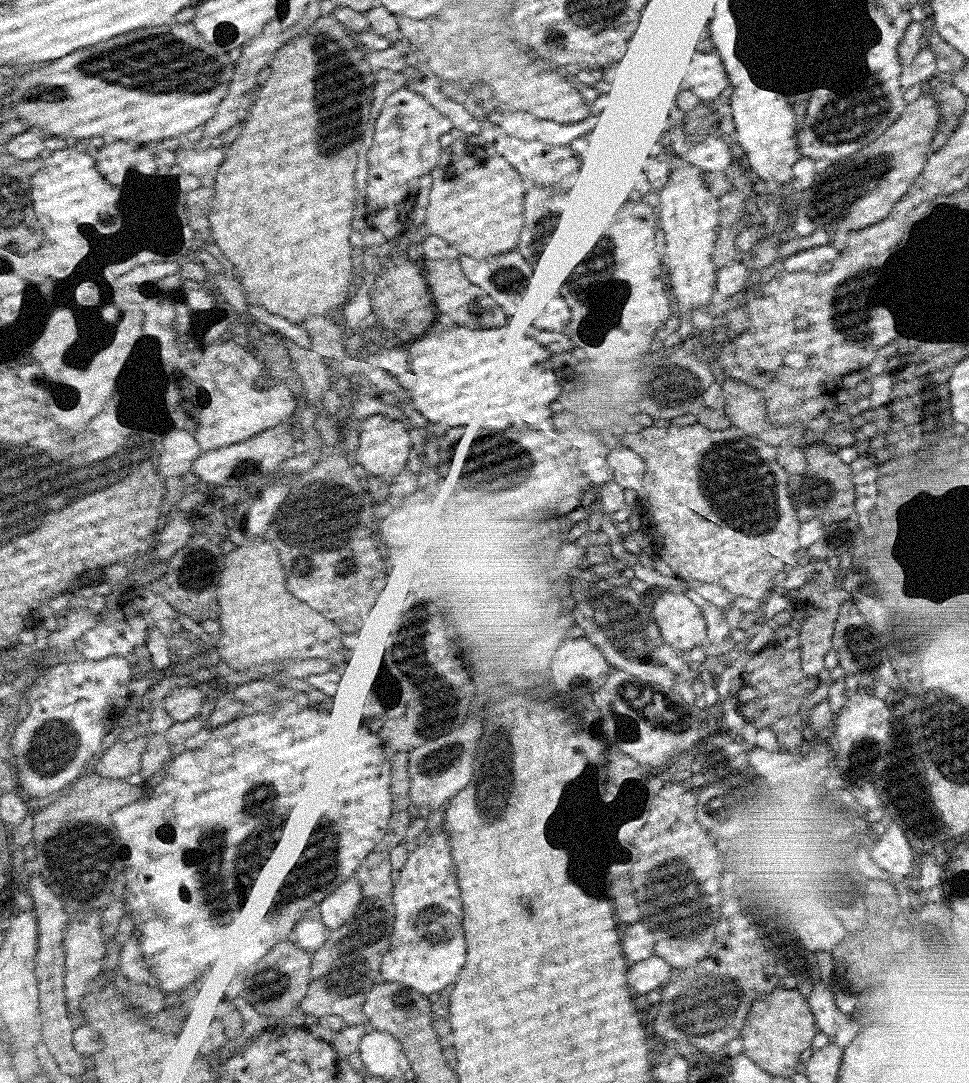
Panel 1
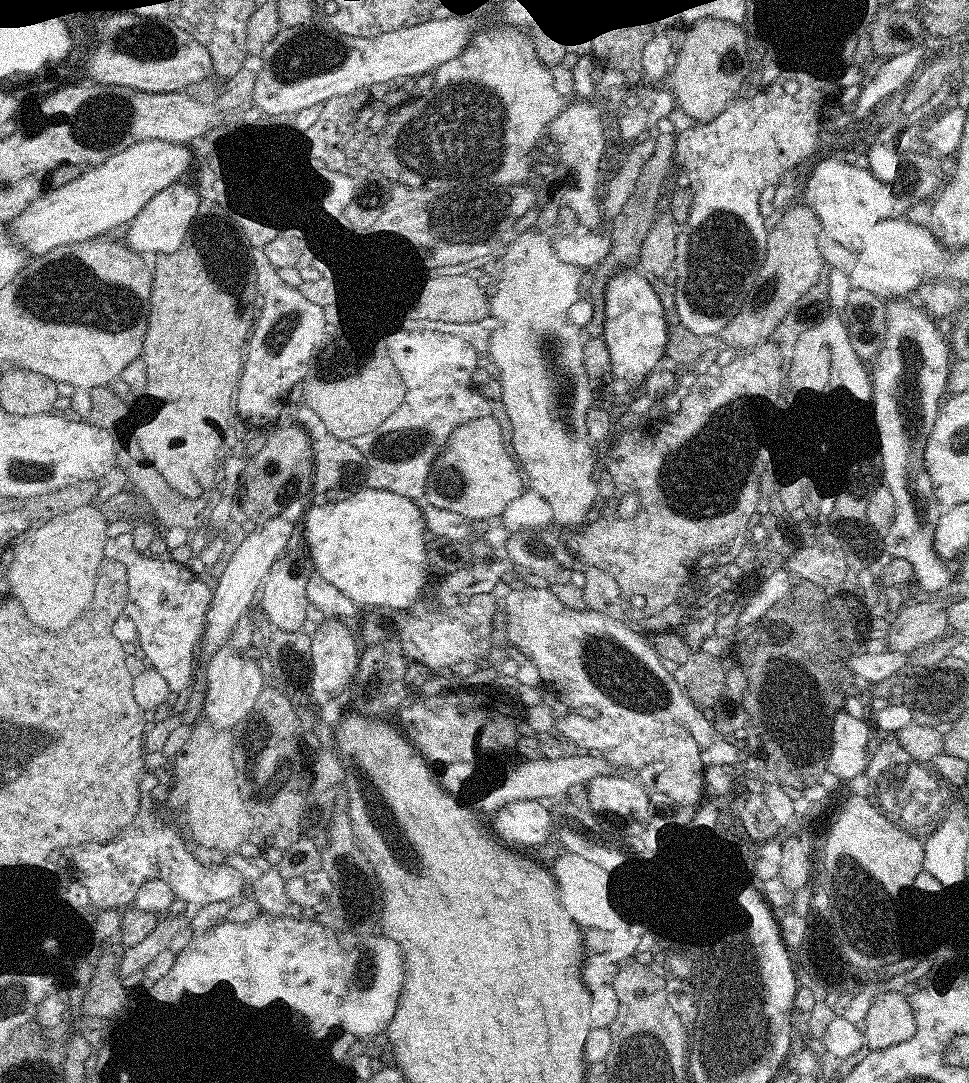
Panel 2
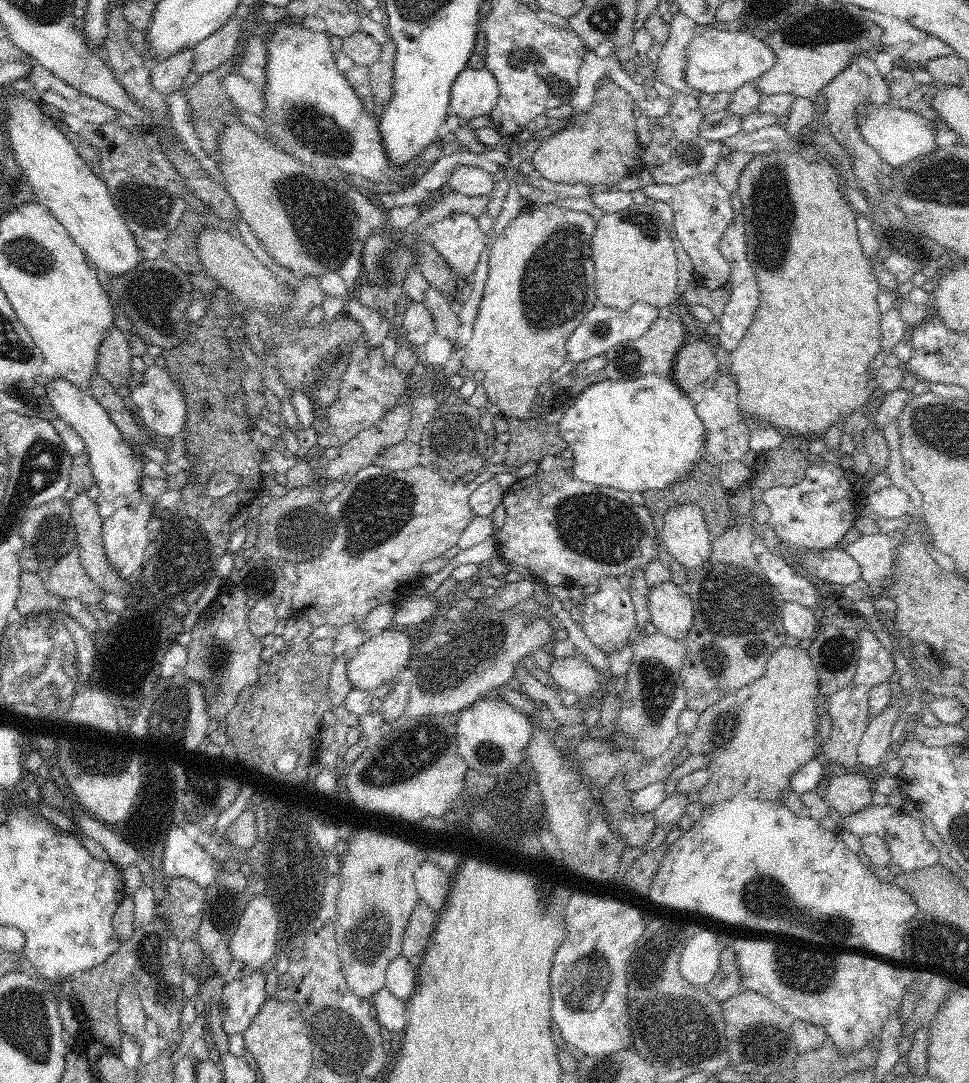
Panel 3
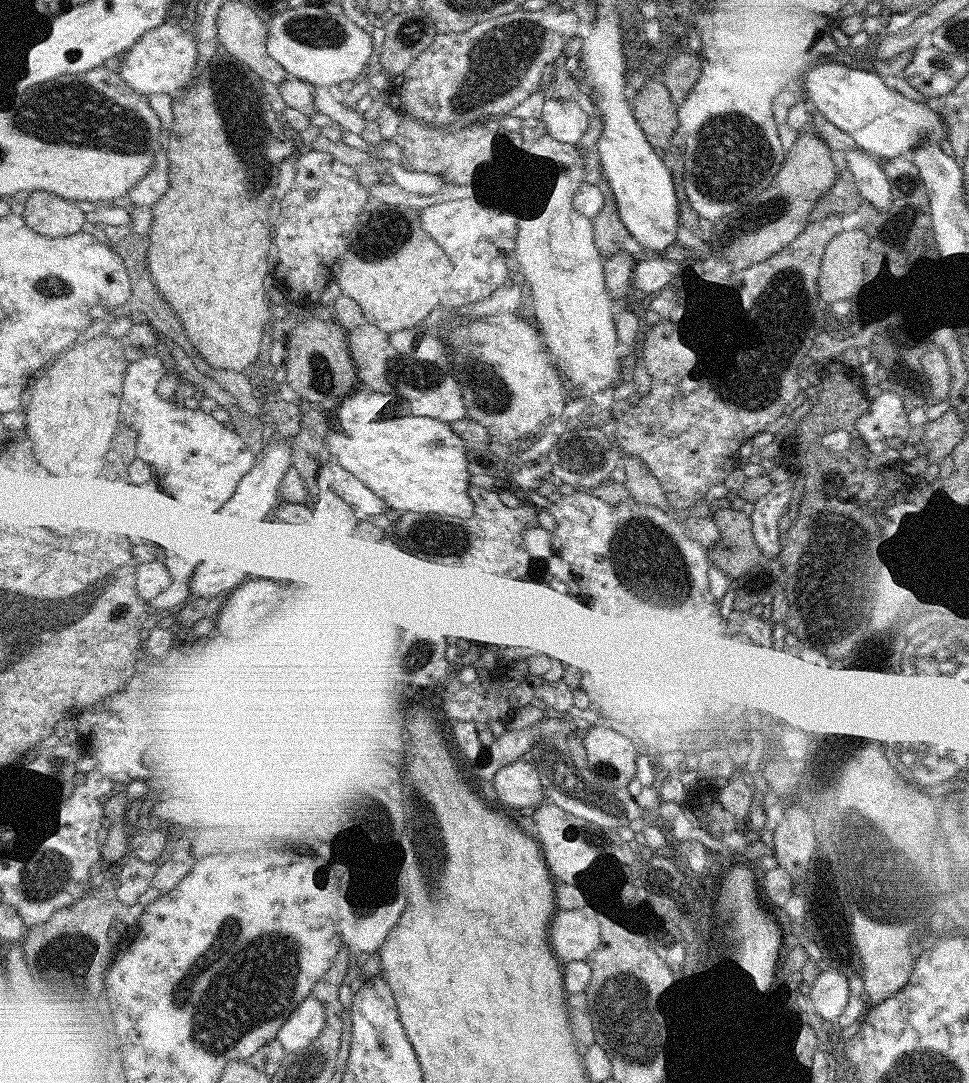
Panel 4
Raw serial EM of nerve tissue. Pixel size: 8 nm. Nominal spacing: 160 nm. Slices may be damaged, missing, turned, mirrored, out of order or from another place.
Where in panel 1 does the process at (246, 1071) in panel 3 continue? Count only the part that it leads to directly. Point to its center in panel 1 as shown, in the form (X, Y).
(822, 1069)

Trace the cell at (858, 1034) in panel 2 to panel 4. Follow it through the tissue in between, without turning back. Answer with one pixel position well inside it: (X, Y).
(829, 995)

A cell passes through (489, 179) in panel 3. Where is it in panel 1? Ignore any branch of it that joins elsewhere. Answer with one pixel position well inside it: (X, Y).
(712, 153)

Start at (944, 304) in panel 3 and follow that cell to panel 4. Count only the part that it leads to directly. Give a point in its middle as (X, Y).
(50, 215)

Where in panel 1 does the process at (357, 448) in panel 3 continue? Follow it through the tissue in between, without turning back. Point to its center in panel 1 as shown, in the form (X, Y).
(743, 405)

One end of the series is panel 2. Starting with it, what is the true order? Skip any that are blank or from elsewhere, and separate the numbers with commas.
2, 4, 1, 3

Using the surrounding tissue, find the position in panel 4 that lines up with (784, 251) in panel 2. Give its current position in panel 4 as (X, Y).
(815, 156)

